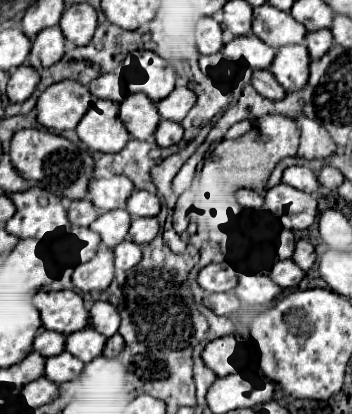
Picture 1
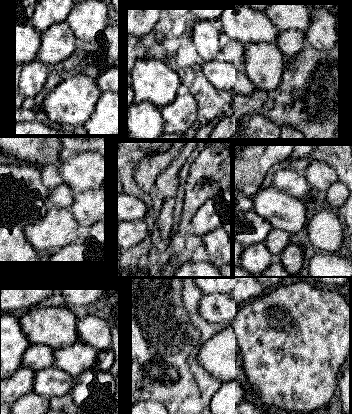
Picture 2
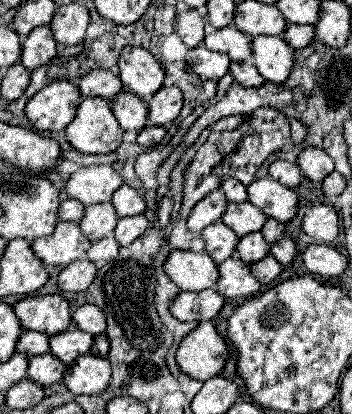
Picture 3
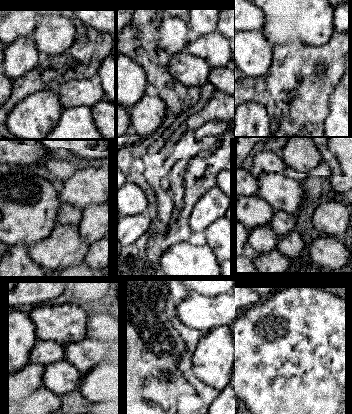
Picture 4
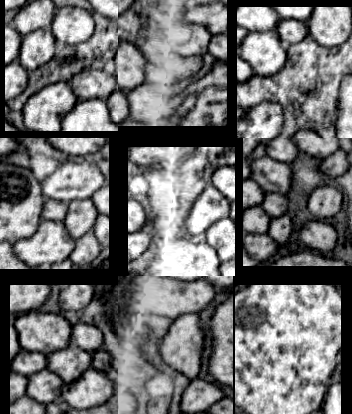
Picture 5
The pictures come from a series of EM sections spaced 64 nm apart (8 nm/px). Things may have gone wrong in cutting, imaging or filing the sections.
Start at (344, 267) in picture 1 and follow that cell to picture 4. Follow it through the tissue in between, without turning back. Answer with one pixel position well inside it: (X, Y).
(332, 254)

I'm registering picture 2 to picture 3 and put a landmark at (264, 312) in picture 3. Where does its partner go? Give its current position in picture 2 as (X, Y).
(260, 314)

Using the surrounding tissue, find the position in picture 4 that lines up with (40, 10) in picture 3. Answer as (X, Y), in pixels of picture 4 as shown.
(25, 19)

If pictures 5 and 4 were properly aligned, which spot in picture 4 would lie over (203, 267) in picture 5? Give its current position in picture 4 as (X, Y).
(199, 265)

